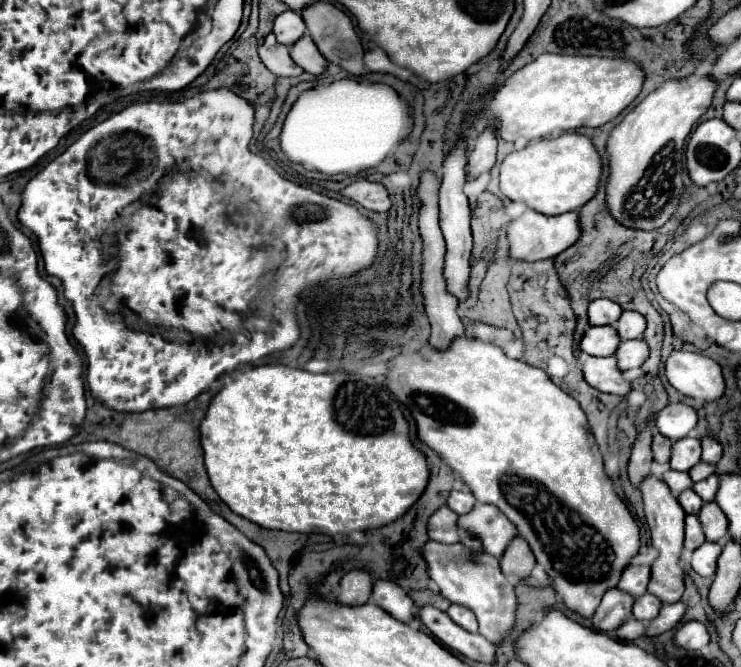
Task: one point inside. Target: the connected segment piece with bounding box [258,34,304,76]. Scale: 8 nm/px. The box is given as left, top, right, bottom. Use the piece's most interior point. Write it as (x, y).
(274, 55)

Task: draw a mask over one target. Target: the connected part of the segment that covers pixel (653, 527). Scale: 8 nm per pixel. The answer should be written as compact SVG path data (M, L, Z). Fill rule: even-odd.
M648 476L642 486L642 496L644 496L644 512L646 512L646 522L650 526L650 536L652 536L652 546L658 550L658 558L652 564L652 576L648 584L648 592L658 596L664 604L678 602L684 594L684 572L678 566L678 558L682 552L684 544L684 510L680 508L678 500L670 494L670 488L656 476Z

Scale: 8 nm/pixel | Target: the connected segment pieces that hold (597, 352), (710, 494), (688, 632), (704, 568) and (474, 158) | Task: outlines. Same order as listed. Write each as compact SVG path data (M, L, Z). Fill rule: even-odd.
M590 326L580 340L580 350L590 356L614 356L618 344L620 338L612 326Z
M712 474L708 480L702 480L702 482L696 482L692 488L694 492L704 500L704 502L712 502L716 492L718 492L718 486L720 486L720 478L716 474Z
M684 622L674 636L674 644L680 648L690 648L690 650L700 650L706 646L710 640L708 630L702 622Z
M704 542L700 548L696 548L692 554L694 572L706 578L712 578L716 572L716 562L718 562L720 552L722 552L720 542Z
M492 128L482 132L468 154L468 178L478 178L484 172L490 172L496 162L496 138Z

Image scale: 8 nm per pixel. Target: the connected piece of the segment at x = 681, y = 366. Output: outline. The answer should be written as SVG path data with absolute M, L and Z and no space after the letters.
M674 350L666 360L668 382L696 402L710 402L722 396L724 378L720 366L698 352Z

